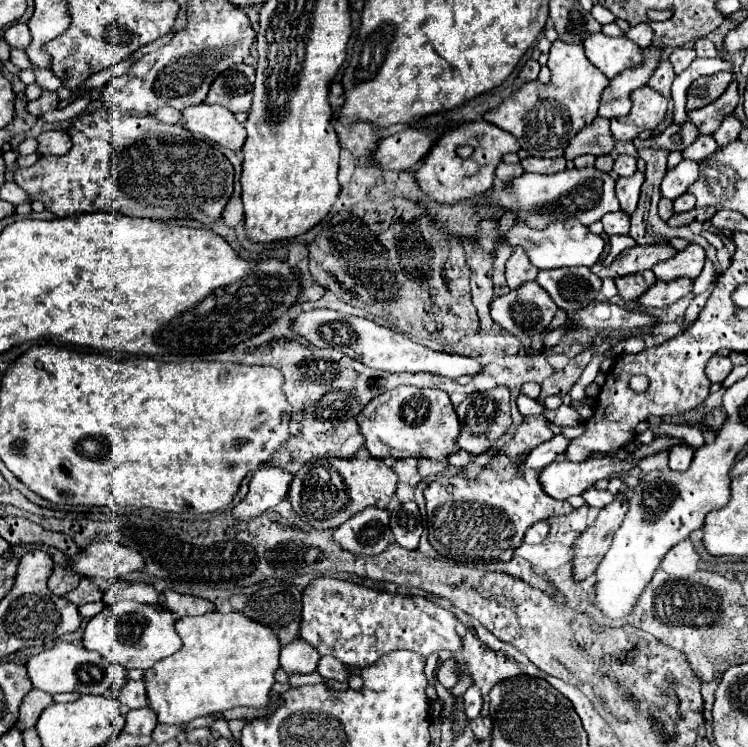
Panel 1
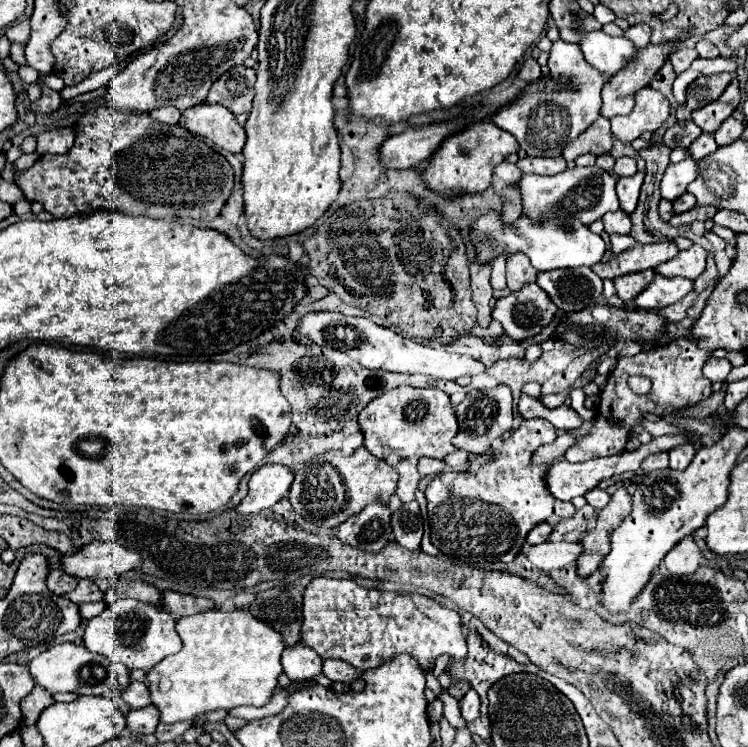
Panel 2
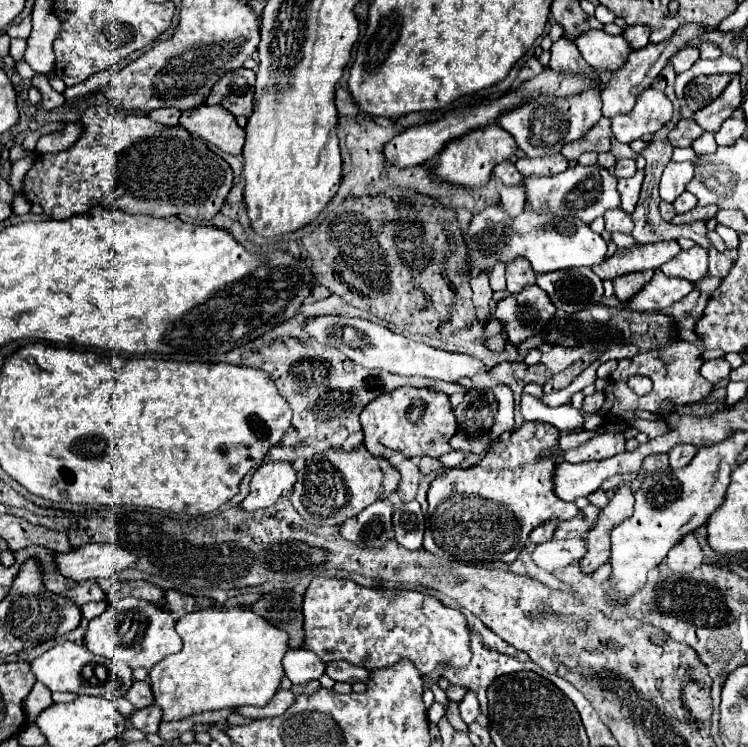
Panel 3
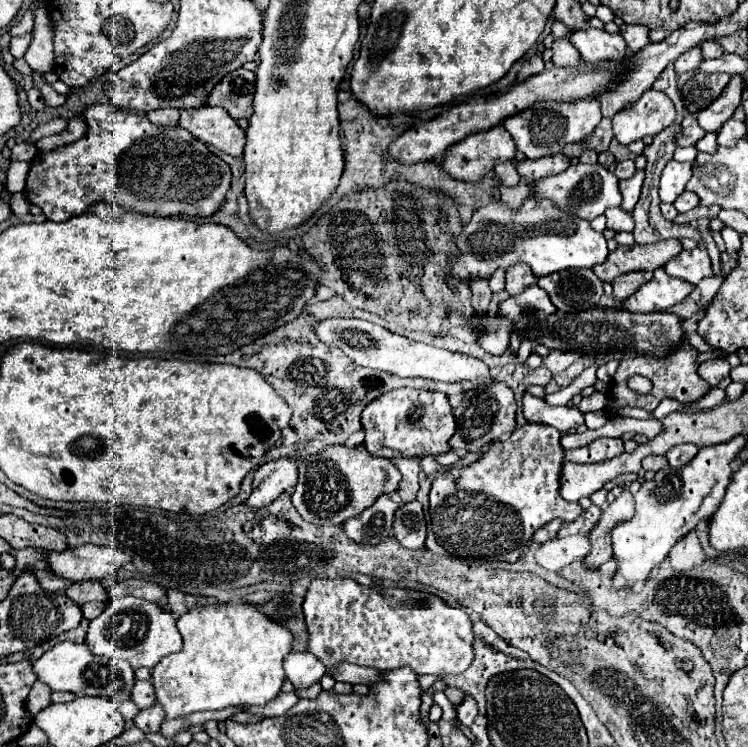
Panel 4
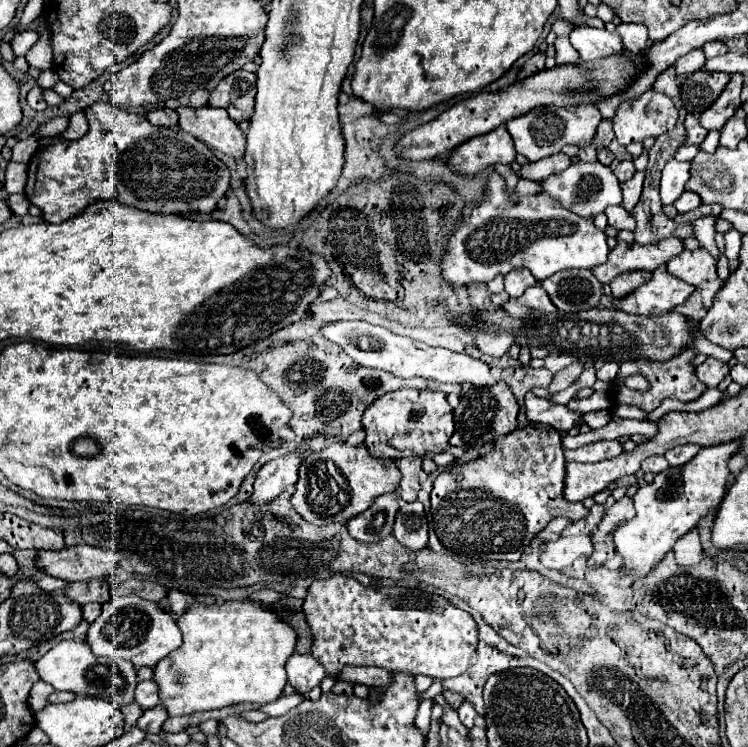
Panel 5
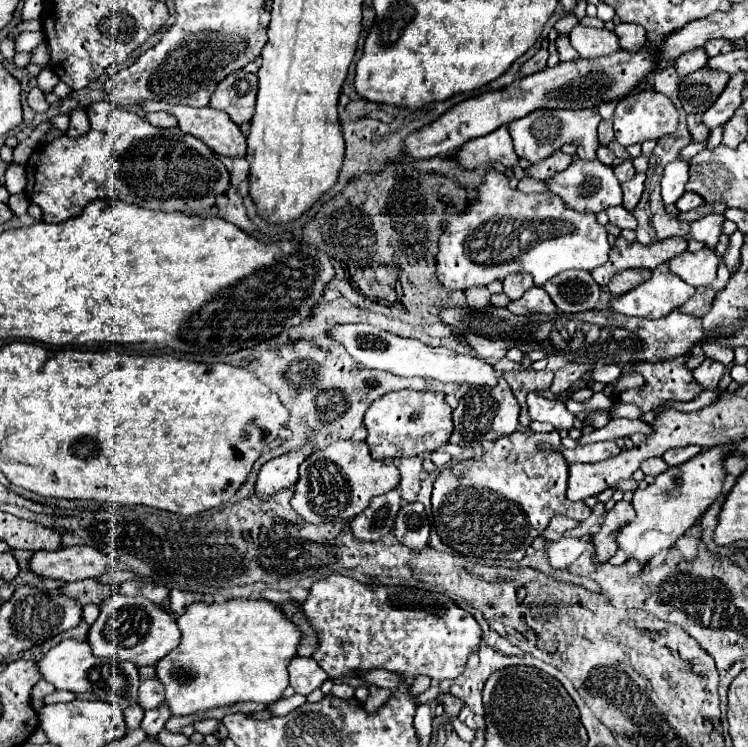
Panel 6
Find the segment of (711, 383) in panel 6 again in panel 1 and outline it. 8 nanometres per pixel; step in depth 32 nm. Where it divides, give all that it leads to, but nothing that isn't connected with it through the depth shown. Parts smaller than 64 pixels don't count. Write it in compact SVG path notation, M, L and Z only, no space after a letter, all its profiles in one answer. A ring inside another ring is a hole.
M712 356L706 364L706 376L710 378L710 382L724 382L730 370L732 370L732 362L728 358Z

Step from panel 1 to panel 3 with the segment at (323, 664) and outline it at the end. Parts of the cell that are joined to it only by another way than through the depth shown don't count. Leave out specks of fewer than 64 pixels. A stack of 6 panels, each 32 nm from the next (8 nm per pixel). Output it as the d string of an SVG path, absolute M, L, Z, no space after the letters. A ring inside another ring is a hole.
M328 664L326 674L336 682L348 682L348 684L356 684L356 682L366 684L372 678L372 670L358 668L354 664Z

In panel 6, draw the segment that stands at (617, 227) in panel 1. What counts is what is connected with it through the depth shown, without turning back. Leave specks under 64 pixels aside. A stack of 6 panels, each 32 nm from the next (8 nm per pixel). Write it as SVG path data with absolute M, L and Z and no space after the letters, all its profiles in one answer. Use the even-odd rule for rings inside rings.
M614 206L614 208L608 208L606 210L608 218L612 224L620 226L620 228L636 228L636 218L632 216L632 212L628 212L624 206Z

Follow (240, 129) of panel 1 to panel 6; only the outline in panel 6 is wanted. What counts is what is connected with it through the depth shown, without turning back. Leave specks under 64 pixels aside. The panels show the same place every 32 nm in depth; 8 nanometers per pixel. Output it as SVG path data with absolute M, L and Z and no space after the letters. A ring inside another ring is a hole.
M146 100L140 106L146 112L166 111L178 118L178 128L184 134L192 134L194 138L202 140L212 152L228 158L244 158L246 156L246 138L240 132L240 128L230 120L226 112L216 112L212 108L192 108L192 106L170 106L164 100Z

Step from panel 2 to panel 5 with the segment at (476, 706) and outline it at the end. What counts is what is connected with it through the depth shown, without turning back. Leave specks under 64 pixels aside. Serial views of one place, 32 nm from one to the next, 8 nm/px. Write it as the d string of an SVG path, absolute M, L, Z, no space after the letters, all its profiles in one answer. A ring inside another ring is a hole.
M462 704L460 710L458 710L458 716L460 716L462 724L466 724L468 728L474 726L474 716L476 716L476 712L474 712L474 708L472 708L470 704Z

